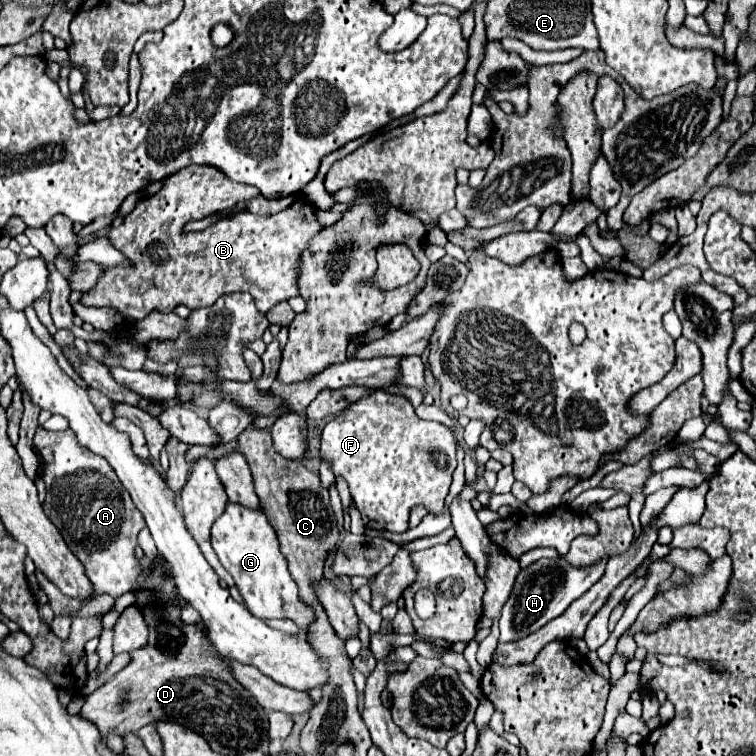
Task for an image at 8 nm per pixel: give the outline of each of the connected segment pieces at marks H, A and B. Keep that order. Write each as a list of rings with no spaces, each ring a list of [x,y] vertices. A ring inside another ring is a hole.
[[[558,557],[558,559],[538,559],[530,567],[522,569],[520,575],[516,577],[512,595],[502,609],[498,641],[524,639],[524,635],[538,631],[548,621],[562,615],[574,599],[578,599],[582,593],[586,593],[602,577],[604,565],[606,565],[606,561],[586,567],[586,569],[576,569],[576,567],[568,565],[562,557]]]
[[[38,425],[34,445],[42,459],[42,479],[46,483],[44,513],[58,527],[70,551],[86,567],[94,595],[108,593],[120,597],[132,591],[144,571],[142,561],[134,557],[134,547],[146,523],[128,491],[124,491],[118,475],[112,471],[112,465],[104,457],[80,447],[70,429],[48,431]]]
[[[202,165],[202,167],[184,167],[184,171],[176,171],[176,175],[170,175],[168,179],[162,181],[162,189],[156,195],[142,197],[136,203],[134,211],[123,219],[122,225],[116,231],[114,229],[110,231],[112,245],[120,249],[130,261],[134,261],[134,267],[132,269],[108,267],[106,273],[98,279],[96,287],[82,297],[82,303],[94,307],[108,305],[114,307],[124,317],[142,319],[152,309],[172,311],[176,305],[186,305],[190,309],[210,307],[220,295],[234,293],[234,291],[248,291],[254,297],[260,313],[268,313],[276,303],[298,295],[298,287],[296,287],[298,255],[304,249],[304,245],[308,245],[308,239],[320,231],[314,209],[308,201],[302,199],[294,201],[288,209],[270,217],[262,217],[254,213],[234,213],[230,219],[224,217],[216,225],[208,227],[206,231],[184,233],[186,223],[230,209],[258,195],[260,193],[256,191],[256,187],[228,179],[218,167]]]

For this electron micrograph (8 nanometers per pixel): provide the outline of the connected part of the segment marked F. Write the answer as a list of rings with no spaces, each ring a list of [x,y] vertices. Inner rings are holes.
[[[378,387],[372,389],[372,395],[364,395],[364,399],[344,407],[342,417],[334,417],[326,423],[322,431],[320,455],[322,461],[330,463],[336,477],[342,477],[348,483],[352,501],[356,503],[366,527],[404,533],[408,529],[408,513],[412,505],[420,503],[430,513],[442,511],[452,473],[456,469],[456,439],[452,429],[446,425],[420,419],[404,395],[392,393],[388,387]]]

